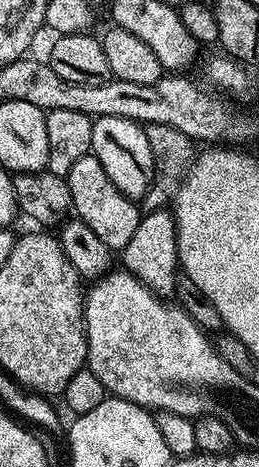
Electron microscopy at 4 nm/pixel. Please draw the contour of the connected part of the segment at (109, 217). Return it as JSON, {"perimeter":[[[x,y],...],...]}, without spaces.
{"perimeter":[[[90,153],[82,156],[70,168],[66,178],[70,185],[70,201],[75,218],[81,219],[113,253],[123,252],[125,245],[130,242],[130,237],[134,237],[140,224],[142,212],[137,200],[121,193],[118,185],[114,185],[114,181],[106,177],[106,169],[102,169],[98,157]]]}

